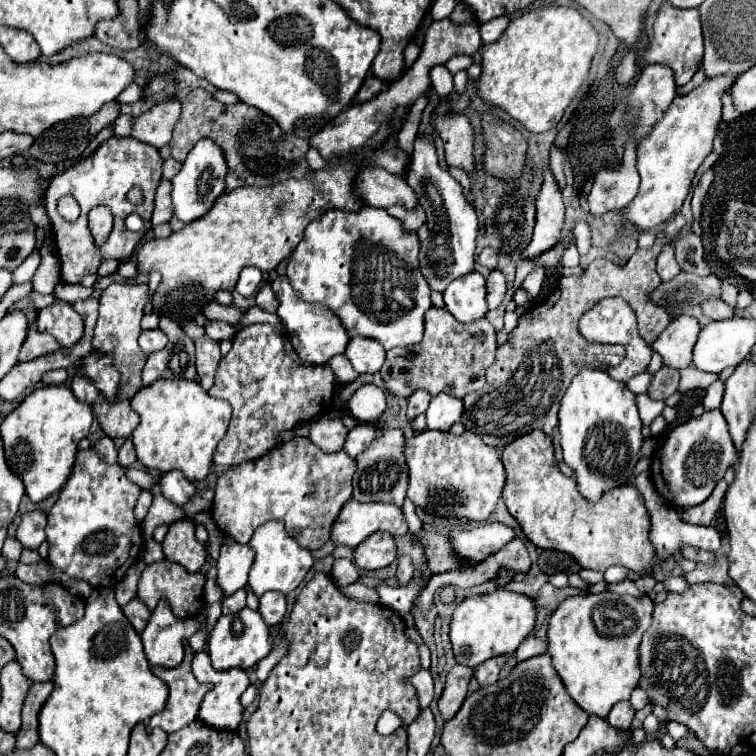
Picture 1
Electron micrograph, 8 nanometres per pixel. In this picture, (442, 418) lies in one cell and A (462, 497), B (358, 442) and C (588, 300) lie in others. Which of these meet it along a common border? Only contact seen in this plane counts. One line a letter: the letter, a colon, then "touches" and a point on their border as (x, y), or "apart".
A: touches (436, 429)
B: apart
C: touches (463, 408)

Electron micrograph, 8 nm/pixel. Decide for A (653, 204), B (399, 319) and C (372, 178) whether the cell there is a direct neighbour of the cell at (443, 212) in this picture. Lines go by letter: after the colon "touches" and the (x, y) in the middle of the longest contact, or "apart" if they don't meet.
A: apart
B: touches (420, 269)
C: touches (413, 189)

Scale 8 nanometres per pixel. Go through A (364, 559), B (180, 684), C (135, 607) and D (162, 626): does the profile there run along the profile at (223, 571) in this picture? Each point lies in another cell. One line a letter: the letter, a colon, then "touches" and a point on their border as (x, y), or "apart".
A: apart
B: apart
C: apart
D: apart

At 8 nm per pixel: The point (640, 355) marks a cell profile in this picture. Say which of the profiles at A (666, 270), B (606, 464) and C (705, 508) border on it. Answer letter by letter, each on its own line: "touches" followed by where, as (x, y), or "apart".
A: apart
B: touches (613, 378)
C: apart

